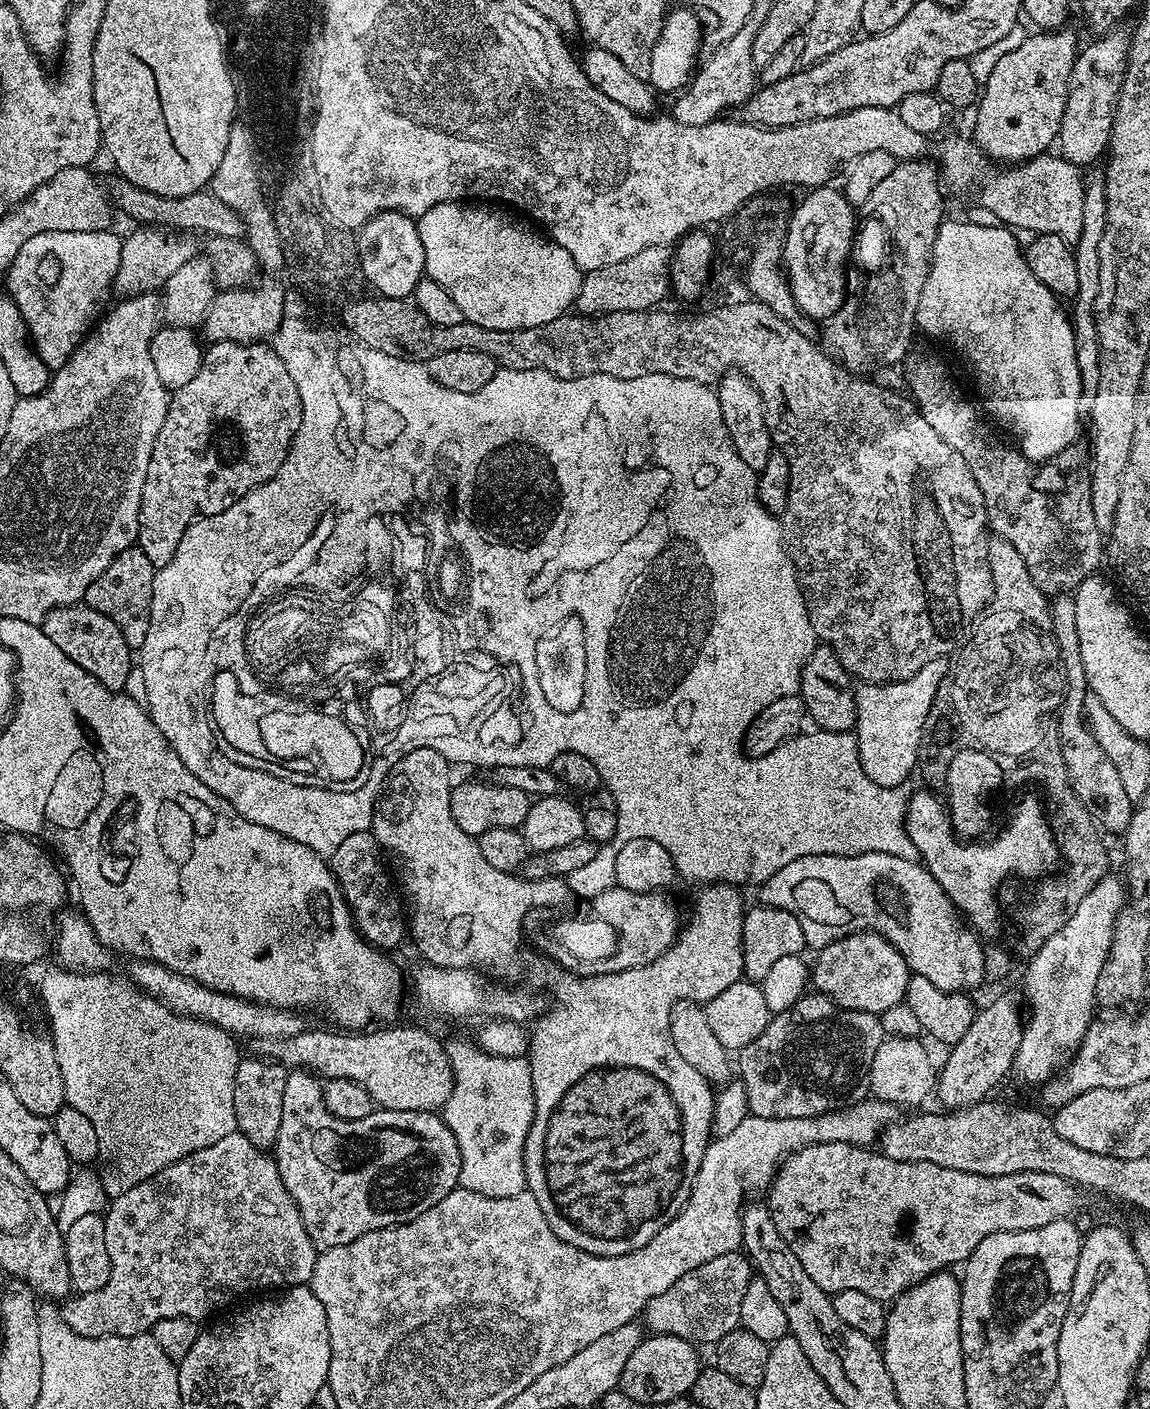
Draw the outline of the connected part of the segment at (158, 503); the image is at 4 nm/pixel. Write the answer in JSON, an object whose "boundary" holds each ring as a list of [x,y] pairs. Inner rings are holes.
{"boundary":[[[264,342],[254,344],[209,343],[203,349],[198,374],[194,374],[194,378],[190,378],[190,382],[186,382],[186,386],[177,388],[171,393],[166,410],[166,422],[162,422],[162,430],[158,430],[158,438],[154,442],[154,450],[150,454],[150,466],[146,470],[146,486],[142,486],[142,506],[138,514],[138,534],[136,535],[136,544],[142,550],[142,554],[146,554],[146,558],[150,558],[154,567],[165,568],[174,558],[174,554],[178,550],[178,542],[182,542],[182,534],[186,534],[186,530],[193,520],[201,514],[221,512],[234,506],[234,502],[247,496],[250,490],[272,480],[274,474],[282,466],[301,422],[302,398],[298,398],[298,386],[294,386],[294,378],[290,378],[290,374],[286,370],[286,362],[282,362],[282,358],[278,358],[275,348]]]}

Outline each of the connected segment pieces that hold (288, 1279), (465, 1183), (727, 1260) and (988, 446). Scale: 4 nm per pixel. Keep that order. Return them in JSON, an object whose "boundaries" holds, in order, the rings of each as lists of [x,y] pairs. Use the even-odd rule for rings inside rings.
{"boundaries":[[[[239,1130],[226,1134],[226,1138],[214,1142],[214,1146],[206,1146],[206,1150],[198,1150],[138,1182],[138,1186],[130,1186],[120,1196],[111,1197],[108,1212],[103,1213],[106,1226],[106,1246],[110,1250],[110,1278],[106,1286],[102,1286],[93,1292],[81,1292],[63,1301],[58,1315],[64,1320],[74,1334],[82,1334],[86,1338],[102,1338],[103,1336],[143,1336],[151,1333],[152,1327],[162,1318],[178,1318],[185,1316],[197,1322],[204,1322],[207,1316],[223,1310],[227,1304],[235,1302],[239,1296],[252,1292],[255,1288],[276,1288],[275,1290],[287,1290],[297,1286],[304,1286],[311,1281],[316,1265],[318,1250],[306,1234],[306,1226],[302,1222],[302,1214],[290,1198],[290,1190],[286,1190],[286,1182],[282,1182],[282,1174],[278,1174],[278,1166],[275,1159],[265,1149],[254,1146],[250,1138],[246,1138]]],[[[472,1038],[449,1039],[446,1047],[452,1063],[452,1093],[442,1109],[442,1119],[454,1138],[458,1138],[458,1150],[462,1154],[459,1187],[490,1198],[510,1198],[525,1191],[528,1183],[524,1169],[524,1143],[534,1122],[534,1086],[527,1059],[524,1056],[492,1056]]],[[[739,1251],[710,1258],[710,1262],[702,1262],[702,1266],[682,1274],[670,1290],[650,1298],[642,1313],[643,1327],[658,1336],[682,1338],[697,1346],[715,1346],[726,1334],[740,1327],[742,1298],[753,1278],[754,1269],[747,1255]]],[[[920,356],[906,368],[906,388],[922,418],[926,418],[930,427],[951,448],[958,450],[966,466],[970,466],[970,474],[974,474],[974,482],[978,482],[978,490],[982,490],[988,528],[995,535],[1006,538],[1006,542],[1010,542],[1010,546],[1014,546],[1014,550],[1022,554],[1022,562],[1026,562],[1026,570],[1030,578],[1034,578],[1034,586],[1038,586],[1038,590],[1042,590],[1049,598],[1071,593],[1083,579],[1099,569],[1096,567],[1100,560],[1102,564],[1106,556],[1106,540],[1094,522],[1094,506],[1090,502],[1088,481],[1081,473],[1080,477],[1076,472],[1067,472],[1066,469],[1059,468],[1056,462],[1027,460],[1019,447],[1011,443],[1003,444],[996,437],[997,429],[985,419],[981,409],[977,405],[976,409],[970,401],[960,397],[960,388],[956,385],[951,370],[936,356]]]]}

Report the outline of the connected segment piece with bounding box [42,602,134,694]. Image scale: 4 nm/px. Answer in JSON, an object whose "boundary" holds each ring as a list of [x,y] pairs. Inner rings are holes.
{"boundary":[[[67,604],[51,608],[42,621],[46,638],[70,658],[70,662],[78,662],[86,674],[90,674],[102,686],[117,694],[124,692],[126,678],[130,678],[130,670],[134,666],[134,652],[128,647],[126,638],[122,638],[122,630],[106,618],[106,614],[98,614],[89,604]]]}

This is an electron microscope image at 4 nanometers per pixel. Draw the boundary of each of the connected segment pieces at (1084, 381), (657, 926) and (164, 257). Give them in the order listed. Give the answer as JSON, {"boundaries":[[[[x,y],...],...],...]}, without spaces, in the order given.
{"boundaries":[[[[1088,170],[1083,173],[1084,197],[1082,198],[1082,234],[1074,246],[1076,265],[1078,266],[1078,290],[1074,297],[1074,303],[1076,303],[1076,305],[1070,308],[1070,319],[1072,329],[1074,330],[1074,359],[1078,362],[1081,385],[1088,390],[1098,386],[1098,350],[1100,347],[1098,346],[1098,328],[1094,326],[1092,303],[1098,294],[1098,242],[1102,242],[1102,230],[1106,228],[1106,186],[1104,185],[1104,173],[1100,170],[1096,170],[1096,172],[1090,171],[1094,170]]],[[[620,885],[595,896],[590,908],[595,918],[613,929],[616,937],[612,956],[598,964],[600,972],[621,972],[627,968],[642,968],[654,964],[676,939],[678,920],[663,891],[631,892]]],[[[140,226],[129,236],[123,237],[122,258],[116,275],[115,291],[121,297],[141,296],[147,292],[159,293],[165,282],[178,274],[186,262],[198,255],[198,248],[191,235],[175,230],[165,230],[159,226]]]]}

